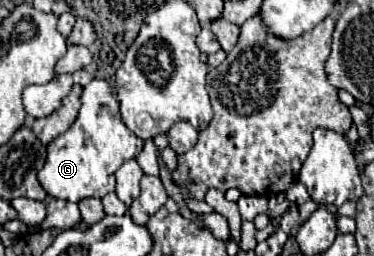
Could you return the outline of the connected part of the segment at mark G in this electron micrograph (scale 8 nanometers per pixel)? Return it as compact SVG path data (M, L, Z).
M94 78L88 86L84 86L80 102L82 108L78 112L78 118L68 132L48 144L44 168L38 172L38 182L50 196L70 202L80 202L88 196L104 198L108 192L114 192L114 172L126 160L138 156L144 146L144 140L138 140L138 136L134 136L122 124L118 100L114 98L108 82Z

